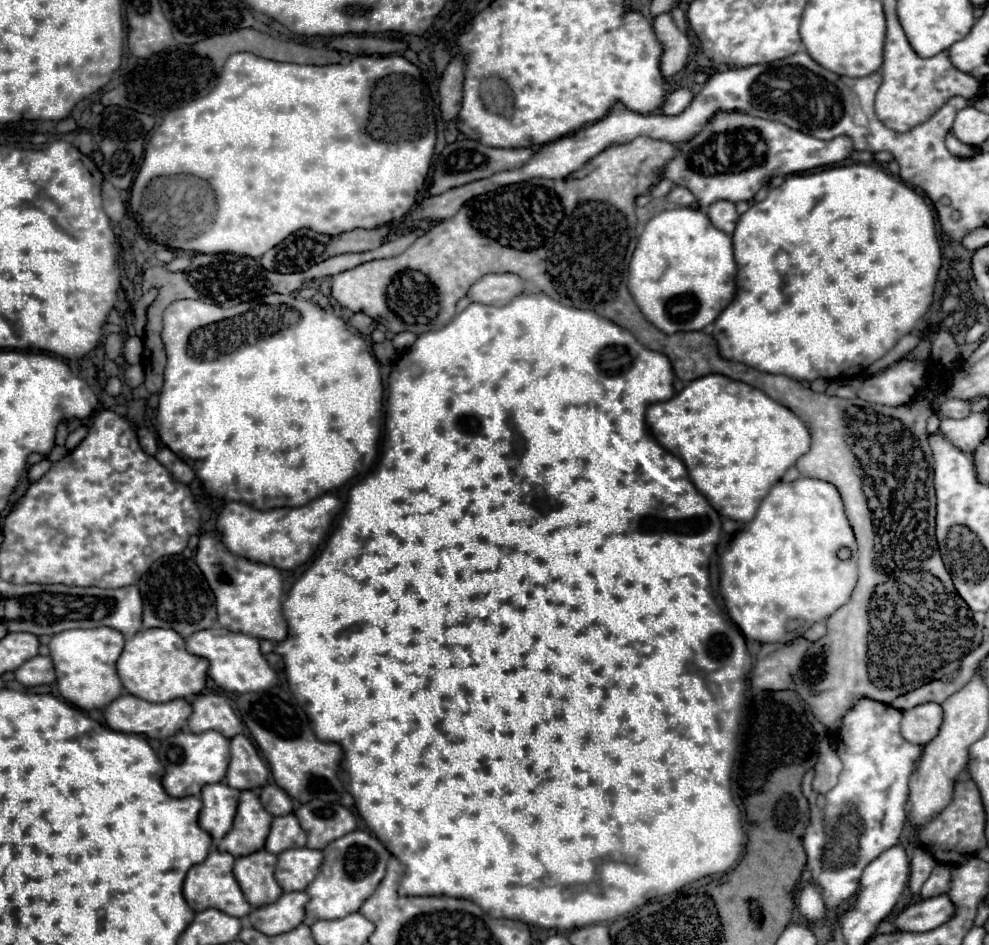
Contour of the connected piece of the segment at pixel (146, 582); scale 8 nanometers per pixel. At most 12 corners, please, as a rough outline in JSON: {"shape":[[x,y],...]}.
{"shape":[[194,558],[156,560],[140,578],[144,628],[186,638],[216,624]]}

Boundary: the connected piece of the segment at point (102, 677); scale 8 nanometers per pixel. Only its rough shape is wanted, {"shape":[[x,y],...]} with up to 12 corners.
{"shape":[[114,628],[66,630],[48,648],[58,690],[82,708],[122,694]]}

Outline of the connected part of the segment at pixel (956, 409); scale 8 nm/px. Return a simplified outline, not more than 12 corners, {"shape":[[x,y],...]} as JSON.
{"shape":[[948,400],[940,414],[948,418],[964,418],[970,414],[970,402]]}

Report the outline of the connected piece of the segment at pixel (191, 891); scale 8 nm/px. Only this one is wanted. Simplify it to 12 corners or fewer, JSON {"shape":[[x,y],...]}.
{"shape":[[214,850],[190,868],[184,898],[194,912],[248,916],[234,858]]}

